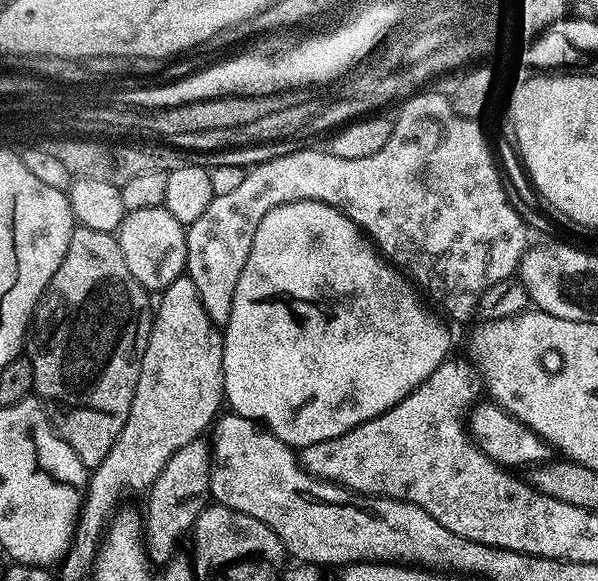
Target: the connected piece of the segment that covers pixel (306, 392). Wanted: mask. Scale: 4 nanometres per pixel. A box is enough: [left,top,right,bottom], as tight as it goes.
[222,199,452,449]

